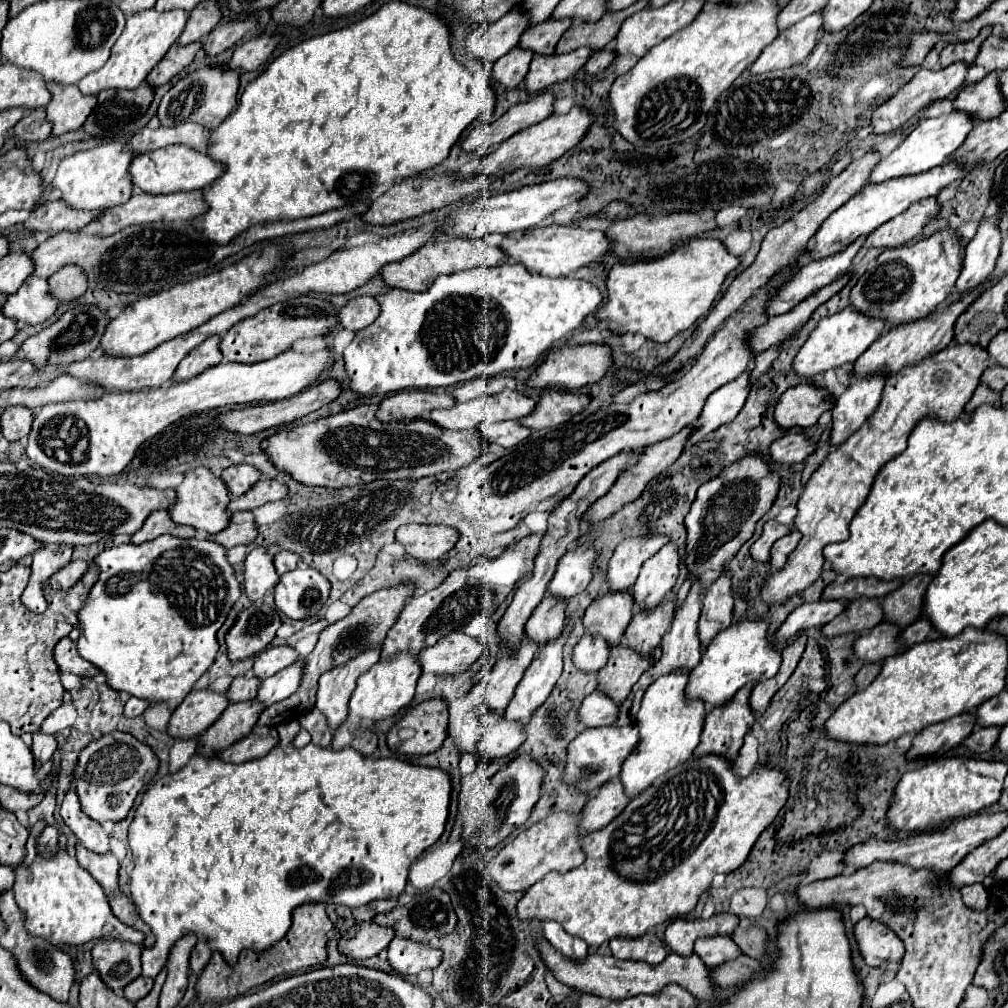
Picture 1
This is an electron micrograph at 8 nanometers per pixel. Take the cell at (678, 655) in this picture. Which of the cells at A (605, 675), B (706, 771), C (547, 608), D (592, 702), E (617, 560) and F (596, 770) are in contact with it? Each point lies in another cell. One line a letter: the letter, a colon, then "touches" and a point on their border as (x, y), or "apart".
A: touches (634, 685)
B: apart
C: apart
D: touches (618, 714)
E: apart
F: touches (624, 725)

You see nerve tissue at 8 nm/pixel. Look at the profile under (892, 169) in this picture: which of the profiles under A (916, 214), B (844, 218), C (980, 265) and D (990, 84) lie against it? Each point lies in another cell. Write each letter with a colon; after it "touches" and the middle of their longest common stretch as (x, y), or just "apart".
A: apart
B: touches (907, 175)
C: apart
D: touches (966, 113)

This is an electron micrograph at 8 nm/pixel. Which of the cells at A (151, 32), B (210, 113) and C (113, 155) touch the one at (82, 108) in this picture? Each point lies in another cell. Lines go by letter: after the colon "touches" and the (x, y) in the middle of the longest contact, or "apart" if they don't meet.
A: touches (83, 92)
B: apart
C: apart

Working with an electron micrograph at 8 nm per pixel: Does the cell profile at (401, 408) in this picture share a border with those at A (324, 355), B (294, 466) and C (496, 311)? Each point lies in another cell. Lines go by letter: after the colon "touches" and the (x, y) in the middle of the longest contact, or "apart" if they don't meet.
A: apart
B: touches (395, 421)
C: touches (408, 389)

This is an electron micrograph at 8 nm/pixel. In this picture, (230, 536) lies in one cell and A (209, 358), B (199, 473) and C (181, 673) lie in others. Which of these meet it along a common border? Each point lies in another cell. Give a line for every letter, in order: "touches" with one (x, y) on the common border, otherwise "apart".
A: apart
B: touches (219, 530)
C: touches (215, 542)

